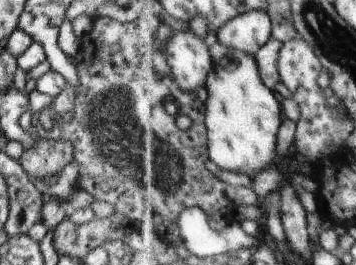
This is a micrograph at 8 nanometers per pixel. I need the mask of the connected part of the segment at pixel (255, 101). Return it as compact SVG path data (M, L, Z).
M220 40L211 49L216 68L212 70L207 82L210 94L206 116L210 136L210 159L223 169L231 172L241 170L241 173L253 177L259 170L268 169L277 158L279 133L284 125L282 100L277 92L264 81L256 55L229 48Z

